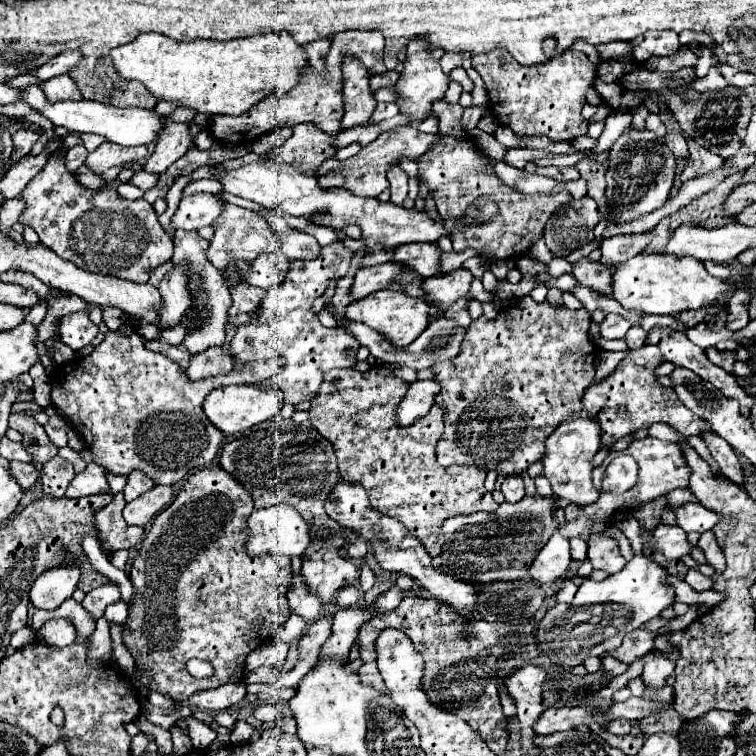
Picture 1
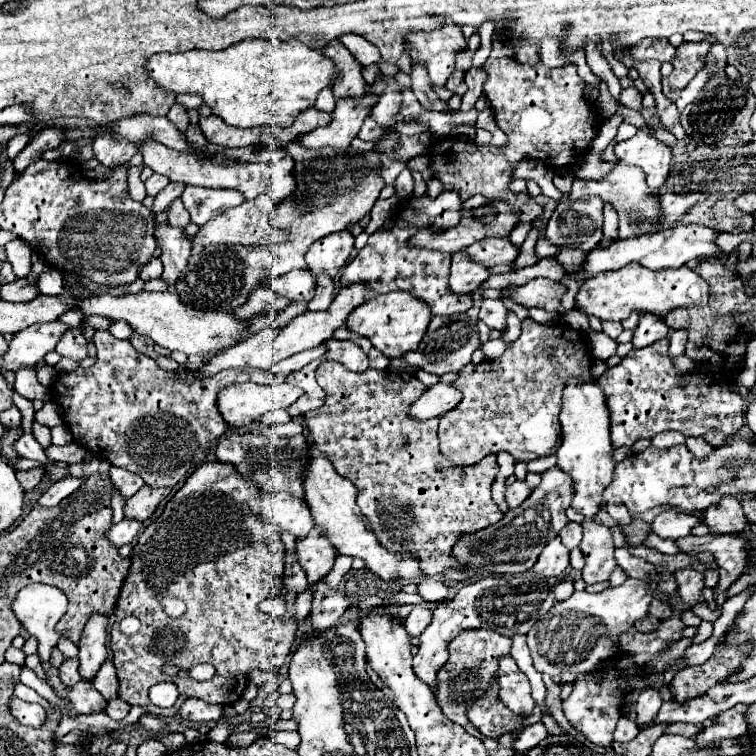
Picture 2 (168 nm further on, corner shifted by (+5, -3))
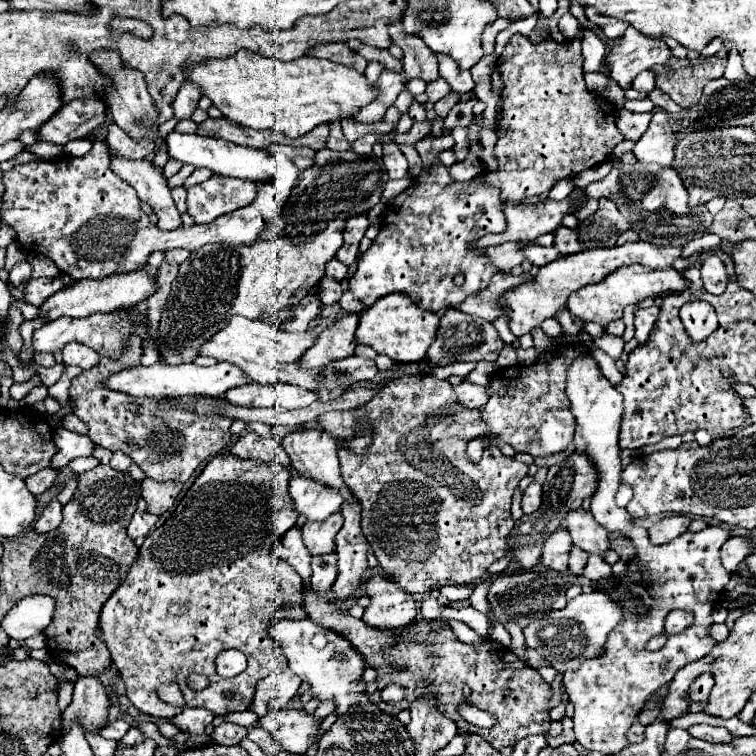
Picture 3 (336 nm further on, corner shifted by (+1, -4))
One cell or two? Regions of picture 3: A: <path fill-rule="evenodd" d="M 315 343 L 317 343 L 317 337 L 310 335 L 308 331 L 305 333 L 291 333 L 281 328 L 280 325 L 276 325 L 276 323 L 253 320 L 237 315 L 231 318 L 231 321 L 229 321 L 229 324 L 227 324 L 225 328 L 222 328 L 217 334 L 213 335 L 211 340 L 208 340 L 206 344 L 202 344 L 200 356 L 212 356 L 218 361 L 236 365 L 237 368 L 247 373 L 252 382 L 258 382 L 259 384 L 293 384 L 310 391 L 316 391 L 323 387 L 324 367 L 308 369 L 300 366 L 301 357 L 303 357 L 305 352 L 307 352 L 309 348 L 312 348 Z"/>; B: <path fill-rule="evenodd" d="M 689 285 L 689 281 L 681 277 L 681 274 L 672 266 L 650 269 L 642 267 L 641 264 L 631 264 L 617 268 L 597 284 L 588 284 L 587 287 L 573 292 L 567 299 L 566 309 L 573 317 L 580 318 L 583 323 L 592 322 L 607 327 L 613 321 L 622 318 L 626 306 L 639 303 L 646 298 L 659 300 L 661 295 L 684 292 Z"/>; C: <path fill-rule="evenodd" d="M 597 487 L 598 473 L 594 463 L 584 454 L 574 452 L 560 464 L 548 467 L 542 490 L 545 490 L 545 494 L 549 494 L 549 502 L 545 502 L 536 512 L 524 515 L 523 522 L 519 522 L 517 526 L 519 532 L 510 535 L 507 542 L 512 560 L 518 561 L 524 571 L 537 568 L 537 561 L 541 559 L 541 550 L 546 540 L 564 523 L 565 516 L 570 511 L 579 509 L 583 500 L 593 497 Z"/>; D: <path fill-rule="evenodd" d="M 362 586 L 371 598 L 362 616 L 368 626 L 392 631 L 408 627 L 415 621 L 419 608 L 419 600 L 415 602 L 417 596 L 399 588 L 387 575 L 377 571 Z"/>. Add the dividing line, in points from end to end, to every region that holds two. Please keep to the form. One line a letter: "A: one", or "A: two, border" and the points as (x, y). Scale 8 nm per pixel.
A: one
B: one
C: one
D: one

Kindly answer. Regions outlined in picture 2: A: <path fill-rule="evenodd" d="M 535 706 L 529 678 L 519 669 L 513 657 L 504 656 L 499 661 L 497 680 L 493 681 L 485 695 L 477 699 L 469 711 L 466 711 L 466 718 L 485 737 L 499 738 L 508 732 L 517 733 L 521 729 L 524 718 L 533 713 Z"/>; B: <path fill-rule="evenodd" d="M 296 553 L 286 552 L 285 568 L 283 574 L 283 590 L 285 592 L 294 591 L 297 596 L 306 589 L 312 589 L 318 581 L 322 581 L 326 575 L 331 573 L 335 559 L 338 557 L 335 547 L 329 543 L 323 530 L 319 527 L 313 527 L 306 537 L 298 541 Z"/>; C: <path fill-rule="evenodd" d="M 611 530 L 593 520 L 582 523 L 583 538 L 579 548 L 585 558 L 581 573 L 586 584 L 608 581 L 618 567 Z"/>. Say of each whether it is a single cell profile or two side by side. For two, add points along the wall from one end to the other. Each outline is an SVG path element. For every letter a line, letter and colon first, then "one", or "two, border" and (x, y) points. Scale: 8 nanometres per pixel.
A: two, border (497, 680), (498, 698), (508, 708), (524, 717)
B: two, border (296, 553), (298, 564), (311, 587)
C: one

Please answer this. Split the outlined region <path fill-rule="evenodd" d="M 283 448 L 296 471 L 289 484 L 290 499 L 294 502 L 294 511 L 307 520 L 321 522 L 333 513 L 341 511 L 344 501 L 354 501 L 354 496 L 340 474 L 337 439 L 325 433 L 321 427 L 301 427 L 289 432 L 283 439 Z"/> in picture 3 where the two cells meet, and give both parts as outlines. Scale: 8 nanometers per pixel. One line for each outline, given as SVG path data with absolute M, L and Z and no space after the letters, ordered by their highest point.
M313 426L295 428L283 439L280 439L280 442L283 443L283 448L291 461L292 469L296 471L295 474L314 479L316 483L323 486L337 488L344 501L354 501L352 492L345 485L345 481L340 474L340 462L338 459L338 447L340 445L337 443L337 439L325 433L321 427Z
M299 474L294 475L288 487L294 511L307 520L321 522L341 511L344 499L337 488L323 486Z

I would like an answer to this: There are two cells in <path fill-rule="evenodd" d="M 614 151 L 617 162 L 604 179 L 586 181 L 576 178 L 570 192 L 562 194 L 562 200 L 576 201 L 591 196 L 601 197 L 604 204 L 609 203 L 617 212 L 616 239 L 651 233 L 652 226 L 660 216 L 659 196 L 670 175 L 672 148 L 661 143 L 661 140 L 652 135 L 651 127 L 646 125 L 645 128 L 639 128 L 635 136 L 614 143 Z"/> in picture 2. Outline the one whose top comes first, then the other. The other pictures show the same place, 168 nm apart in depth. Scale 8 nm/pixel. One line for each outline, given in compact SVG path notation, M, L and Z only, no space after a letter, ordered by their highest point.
M651 127L639 128L636 135L614 143L616 164L640 167L652 192L661 193L670 175L672 148L652 135Z
M614 164L614 168L604 179L586 181L576 178L573 180L570 192L562 194L562 200L583 199L585 197L598 196L603 199L604 204L609 203L618 216L618 233L616 239L636 237L651 233L660 216L659 196L660 193L652 192L646 182L643 170L636 166Z

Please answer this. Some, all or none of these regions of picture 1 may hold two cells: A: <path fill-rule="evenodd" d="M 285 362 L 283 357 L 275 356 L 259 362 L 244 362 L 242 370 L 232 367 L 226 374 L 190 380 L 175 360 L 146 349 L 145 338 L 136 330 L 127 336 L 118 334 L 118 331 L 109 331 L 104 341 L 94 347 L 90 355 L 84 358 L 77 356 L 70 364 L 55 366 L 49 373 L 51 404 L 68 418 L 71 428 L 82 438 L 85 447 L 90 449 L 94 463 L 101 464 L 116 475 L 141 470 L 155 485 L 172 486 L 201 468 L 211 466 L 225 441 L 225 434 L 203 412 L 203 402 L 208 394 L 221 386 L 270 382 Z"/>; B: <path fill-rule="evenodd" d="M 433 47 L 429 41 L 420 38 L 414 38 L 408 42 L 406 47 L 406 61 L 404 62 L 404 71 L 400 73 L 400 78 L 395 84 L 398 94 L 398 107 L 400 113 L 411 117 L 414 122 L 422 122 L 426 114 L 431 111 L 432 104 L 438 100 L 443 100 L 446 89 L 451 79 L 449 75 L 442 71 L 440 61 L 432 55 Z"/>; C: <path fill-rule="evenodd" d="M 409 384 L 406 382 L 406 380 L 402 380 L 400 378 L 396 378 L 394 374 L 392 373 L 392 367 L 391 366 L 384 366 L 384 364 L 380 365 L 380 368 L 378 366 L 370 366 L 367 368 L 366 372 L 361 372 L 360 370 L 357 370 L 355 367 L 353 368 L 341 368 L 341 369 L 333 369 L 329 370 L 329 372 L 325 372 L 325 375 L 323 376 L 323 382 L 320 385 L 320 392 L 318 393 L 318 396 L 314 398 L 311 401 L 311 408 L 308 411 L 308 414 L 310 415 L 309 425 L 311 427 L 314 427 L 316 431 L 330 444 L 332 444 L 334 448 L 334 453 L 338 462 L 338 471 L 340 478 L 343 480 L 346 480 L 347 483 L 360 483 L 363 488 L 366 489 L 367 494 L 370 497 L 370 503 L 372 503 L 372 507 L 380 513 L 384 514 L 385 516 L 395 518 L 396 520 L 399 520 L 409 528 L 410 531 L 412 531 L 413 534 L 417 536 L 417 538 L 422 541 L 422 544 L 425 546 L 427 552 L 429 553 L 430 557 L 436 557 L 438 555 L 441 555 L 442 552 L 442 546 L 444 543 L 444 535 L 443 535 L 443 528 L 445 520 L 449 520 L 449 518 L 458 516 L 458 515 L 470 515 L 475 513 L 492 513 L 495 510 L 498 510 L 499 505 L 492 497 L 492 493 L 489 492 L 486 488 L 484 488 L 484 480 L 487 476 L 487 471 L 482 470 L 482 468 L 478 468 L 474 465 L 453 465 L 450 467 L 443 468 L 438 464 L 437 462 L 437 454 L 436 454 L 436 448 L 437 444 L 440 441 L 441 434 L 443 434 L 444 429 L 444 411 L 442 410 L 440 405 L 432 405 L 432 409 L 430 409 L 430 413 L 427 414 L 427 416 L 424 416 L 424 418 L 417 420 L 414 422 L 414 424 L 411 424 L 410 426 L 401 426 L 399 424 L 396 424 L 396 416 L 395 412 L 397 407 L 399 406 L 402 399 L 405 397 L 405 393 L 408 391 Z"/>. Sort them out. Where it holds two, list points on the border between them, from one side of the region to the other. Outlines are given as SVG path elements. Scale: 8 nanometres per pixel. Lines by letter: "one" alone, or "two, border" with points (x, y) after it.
A: one
B: one
C: one

